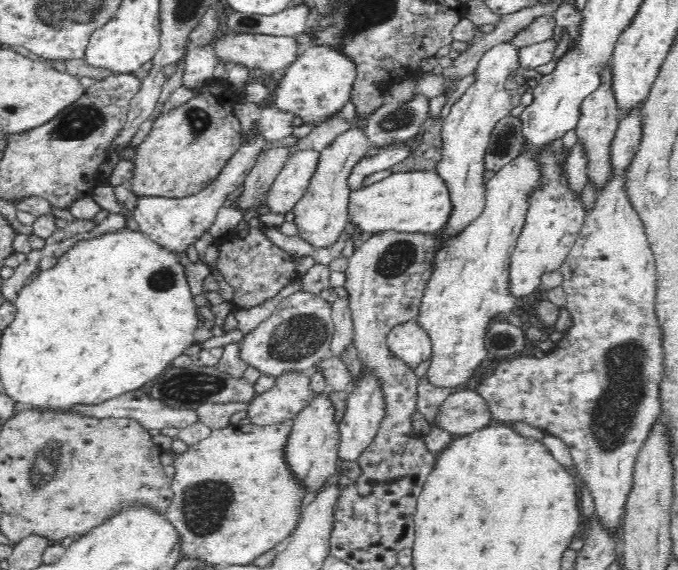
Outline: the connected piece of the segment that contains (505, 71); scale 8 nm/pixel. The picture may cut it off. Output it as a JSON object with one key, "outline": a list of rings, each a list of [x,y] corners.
{"outline":[[[507,42],[496,44],[486,51],[474,70],[474,83],[464,90],[464,94],[450,106],[448,116],[441,120],[440,160],[434,164],[433,170],[444,181],[450,199],[450,214],[442,230],[435,234],[439,250],[448,242],[458,239],[486,206],[482,174],[485,171],[486,150],[489,148],[489,132],[500,117],[521,105],[522,90],[510,90],[505,84],[520,69],[516,51],[517,48]]]}

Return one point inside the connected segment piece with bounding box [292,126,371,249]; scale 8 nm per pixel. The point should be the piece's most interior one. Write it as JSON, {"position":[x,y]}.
{"position":[320,215]}

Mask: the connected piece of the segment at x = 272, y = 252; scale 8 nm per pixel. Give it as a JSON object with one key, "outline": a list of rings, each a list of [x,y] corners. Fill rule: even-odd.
{"outline":[[[250,229],[243,238],[224,242],[219,250],[217,268],[226,284],[232,288],[232,303],[235,308],[251,308],[263,304],[278,294],[297,273],[295,257],[279,248],[258,229]]]}

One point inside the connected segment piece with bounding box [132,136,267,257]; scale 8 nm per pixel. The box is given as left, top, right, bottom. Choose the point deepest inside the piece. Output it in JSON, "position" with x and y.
{"position":[174,224]}

